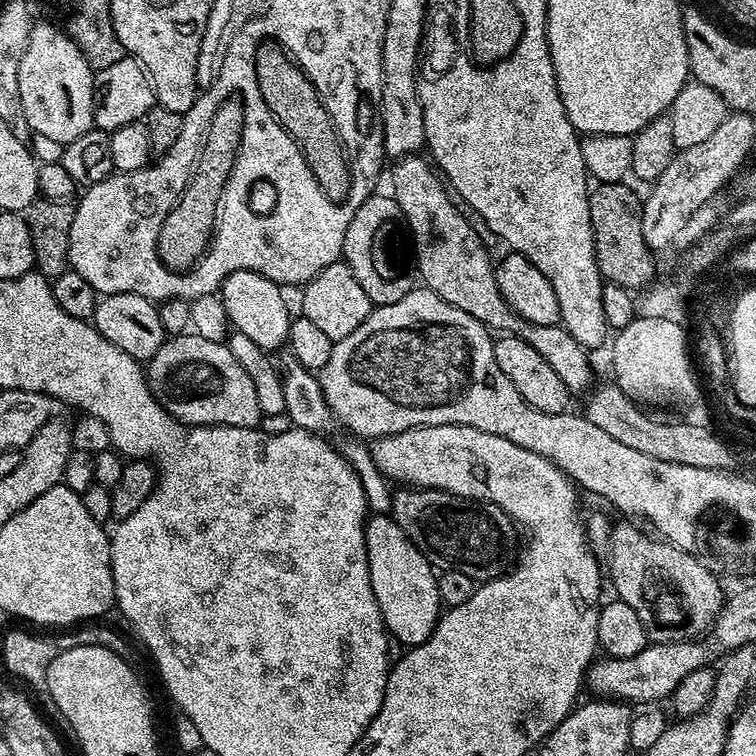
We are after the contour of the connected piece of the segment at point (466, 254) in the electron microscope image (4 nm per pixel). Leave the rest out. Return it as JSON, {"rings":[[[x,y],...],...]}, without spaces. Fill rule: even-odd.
{"rings":[[[413,154],[395,161],[396,169],[392,172],[390,192],[391,195],[396,197],[398,206],[404,215],[404,223],[414,249],[414,268],[422,281],[423,287],[430,289],[434,294],[438,294],[438,298],[450,302],[450,306],[458,306],[458,310],[466,310],[466,314],[470,314],[470,318],[482,322],[485,328],[493,333],[521,336],[527,344],[534,346],[534,350],[538,350],[538,354],[542,354],[542,358],[546,358],[546,362],[550,362],[550,367],[558,373],[558,378],[562,378],[562,382],[567,386],[569,393],[587,393],[594,384],[592,364],[588,361],[589,349],[580,345],[564,329],[563,324],[559,323],[554,326],[531,324],[523,320],[504,301],[498,290],[494,259],[492,260],[493,253],[484,245],[482,238],[478,238],[478,234],[474,234],[470,222],[466,222],[466,218],[462,218],[462,214],[458,214],[458,206],[454,202],[450,202],[450,191],[442,179],[441,173],[427,159],[424,161],[422,157],[423,155]]]}

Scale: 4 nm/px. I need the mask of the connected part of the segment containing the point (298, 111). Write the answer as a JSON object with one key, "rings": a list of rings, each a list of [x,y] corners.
{"rings":[[[262,42],[259,44],[256,48],[255,66],[258,90],[262,90],[262,98],[266,102],[266,106],[270,106],[270,110],[276,115],[277,122],[288,131],[290,138],[294,138],[294,142],[302,150],[302,154],[310,166],[318,186],[322,186],[322,194],[326,194],[326,198],[337,202],[347,201],[354,188],[354,172],[348,163],[342,137],[333,124],[333,113],[324,108],[320,95],[316,92],[312,77],[289,53],[285,52],[275,42]]]}

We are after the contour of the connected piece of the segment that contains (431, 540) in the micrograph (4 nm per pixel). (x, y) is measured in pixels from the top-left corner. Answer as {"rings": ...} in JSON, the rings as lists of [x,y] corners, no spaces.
{"rings":[[[400,486],[392,492],[392,510],[390,513],[392,519],[398,522],[398,526],[402,526],[402,530],[406,534],[406,538],[410,538],[410,542],[414,542],[414,546],[418,546],[418,550],[427,558],[433,569],[449,572],[450,570],[462,570],[462,574],[470,574],[470,578],[477,582],[487,582],[495,580],[497,576],[505,575],[509,571],[510,565],[513,563],[514,557],[518,552],[518,544],[516,548],[516,532],[517,525],[511,520],[505,512],[497,504],[487,504],[484,500],[467,500],[461,496],[455,496],[449,492],[443,492],[437,488],[414,488],[411,486]]]}

